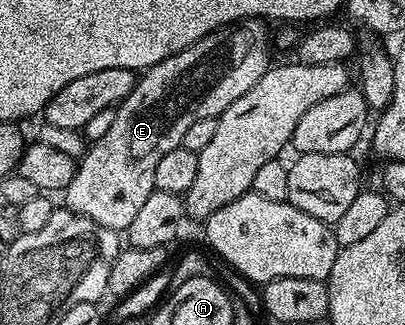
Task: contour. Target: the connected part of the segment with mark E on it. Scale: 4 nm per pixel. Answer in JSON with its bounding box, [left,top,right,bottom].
[65,18,272,231]

